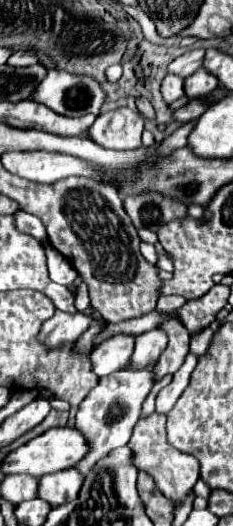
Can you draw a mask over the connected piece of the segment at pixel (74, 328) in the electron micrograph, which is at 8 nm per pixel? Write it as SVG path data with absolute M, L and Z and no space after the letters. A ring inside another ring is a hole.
M57 311L51 319L47 319L41 327L39 341L45 343L47 347L59 347L63 343L77 341L91 325L91 317L83 313L63 313Z

